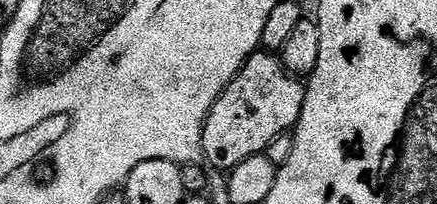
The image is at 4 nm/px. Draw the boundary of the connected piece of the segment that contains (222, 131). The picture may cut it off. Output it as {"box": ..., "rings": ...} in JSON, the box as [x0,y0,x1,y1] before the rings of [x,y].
{"box":[203,53,307,172],"rings":[[[274,53],[252,54],[209,112],[203,125],[203,158],[222,172],[229,172],[241,160],[264,153],[277,136],[294,131],[307,93],[304,83],[290,74]]]}

